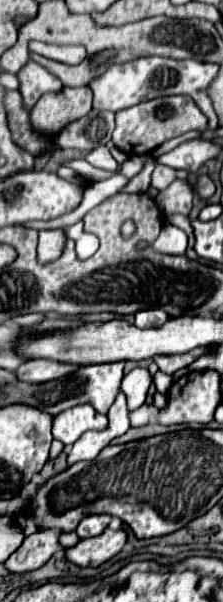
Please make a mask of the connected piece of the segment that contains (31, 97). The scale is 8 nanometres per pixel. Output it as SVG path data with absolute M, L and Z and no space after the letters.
M30 61L18 73L18 79L20 79L20 93L24 97L26 107L34 107L36 101L42 97L42 93L60 91L60 79L34 61Z

